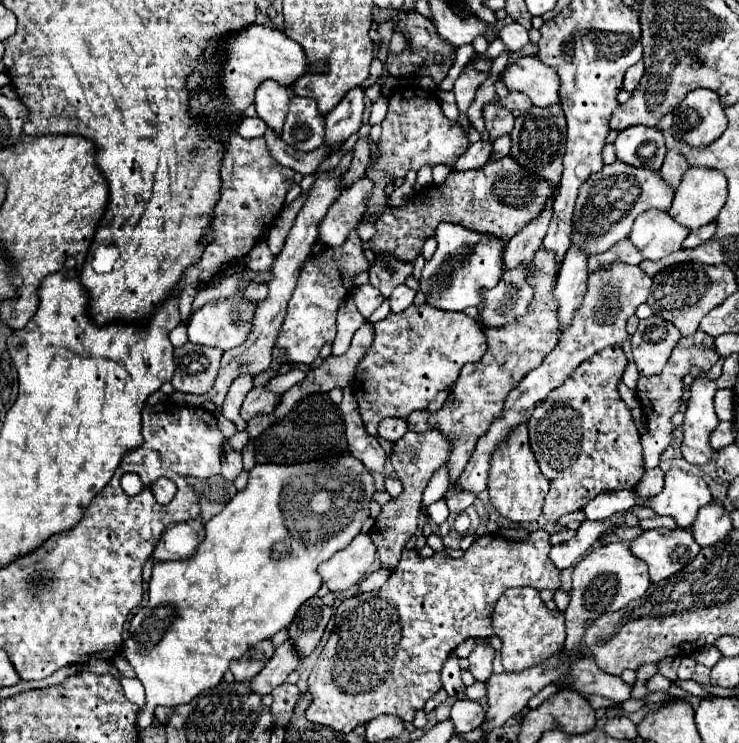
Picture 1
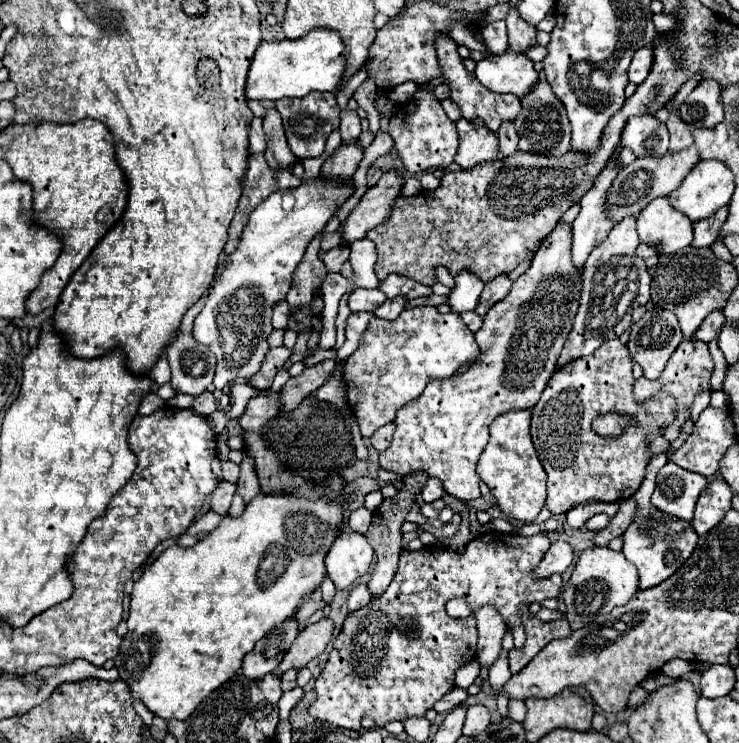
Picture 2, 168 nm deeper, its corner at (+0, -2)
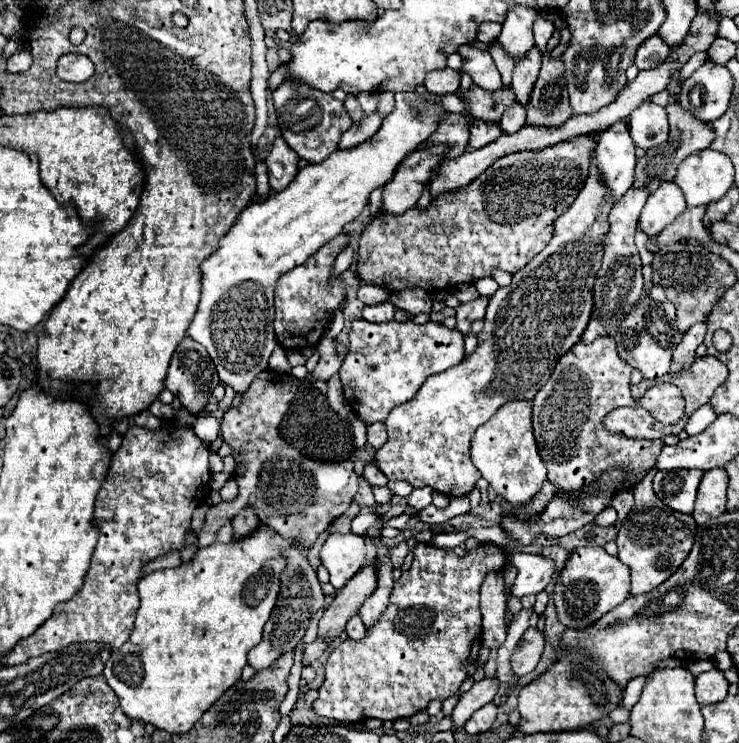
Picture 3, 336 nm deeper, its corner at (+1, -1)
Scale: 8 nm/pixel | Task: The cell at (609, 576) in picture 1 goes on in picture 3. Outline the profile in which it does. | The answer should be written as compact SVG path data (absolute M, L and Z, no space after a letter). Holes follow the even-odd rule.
M579 547L571 553L567 565L555 583L555 607L565 627L583 629L595 623L603 613L611 611L629 597L629 567L603 547Z

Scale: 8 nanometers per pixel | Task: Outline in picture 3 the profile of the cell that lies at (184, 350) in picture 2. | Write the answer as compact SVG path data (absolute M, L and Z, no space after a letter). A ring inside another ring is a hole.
M185 337L173 357L171 357L171 365L169 365L169 371L167 371L167 377L165 377L165 387L175 395L179 397L179 401L191 411L191 413L201 413L205 403L209 403L209 395L215 385L219 383L219 377L217 377L217 371L215 371L215 365L211 361L211 357L207 355L205 347L201 347L199 343L195 343L191 337Z

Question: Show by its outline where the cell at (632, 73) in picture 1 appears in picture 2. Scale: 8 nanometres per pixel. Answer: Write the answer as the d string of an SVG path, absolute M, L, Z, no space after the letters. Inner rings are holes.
M648 44L640 50L636 50L636 54L632 58L632 64L630 64L630 70L628 70L630 82L642 84L646 80L646 76L650 74L652 62L654 62L654 44Z

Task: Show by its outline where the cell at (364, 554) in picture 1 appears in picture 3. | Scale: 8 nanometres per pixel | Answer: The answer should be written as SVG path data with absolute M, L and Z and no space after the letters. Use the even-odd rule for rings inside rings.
M355 533L329 535L321 549L321 563L331 575L331 585L341 589L367 561L365 539Z

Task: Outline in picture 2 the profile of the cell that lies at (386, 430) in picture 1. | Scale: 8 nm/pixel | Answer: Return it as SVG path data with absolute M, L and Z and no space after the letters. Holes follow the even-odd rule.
M386 424L386 426L382 426L382 428L378 428L376 432L374 432L374 436L370 438L370 444L378 450L378 452L382 452L382 450L386 450L388 446L390 446L390 442L392 442L392 434L394 434L394 424Z

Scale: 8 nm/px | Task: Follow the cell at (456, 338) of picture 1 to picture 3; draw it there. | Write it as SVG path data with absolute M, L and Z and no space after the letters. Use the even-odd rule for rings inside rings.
M359 319L353 323L349 333L349 355L343 361L339 369L339 377L343 383L343 393L347 403L351 405L353 413L365 423L371 425L375 421L385 421L393 407L407 403L423 385L423 381L433 375L447 371L449 367L459 365L465 359L465 335L457 329L449 329L443 323L427 321L423 325L413 323L411 319L399 323L399 321L387 321L387 323L371 323L365 319Z

